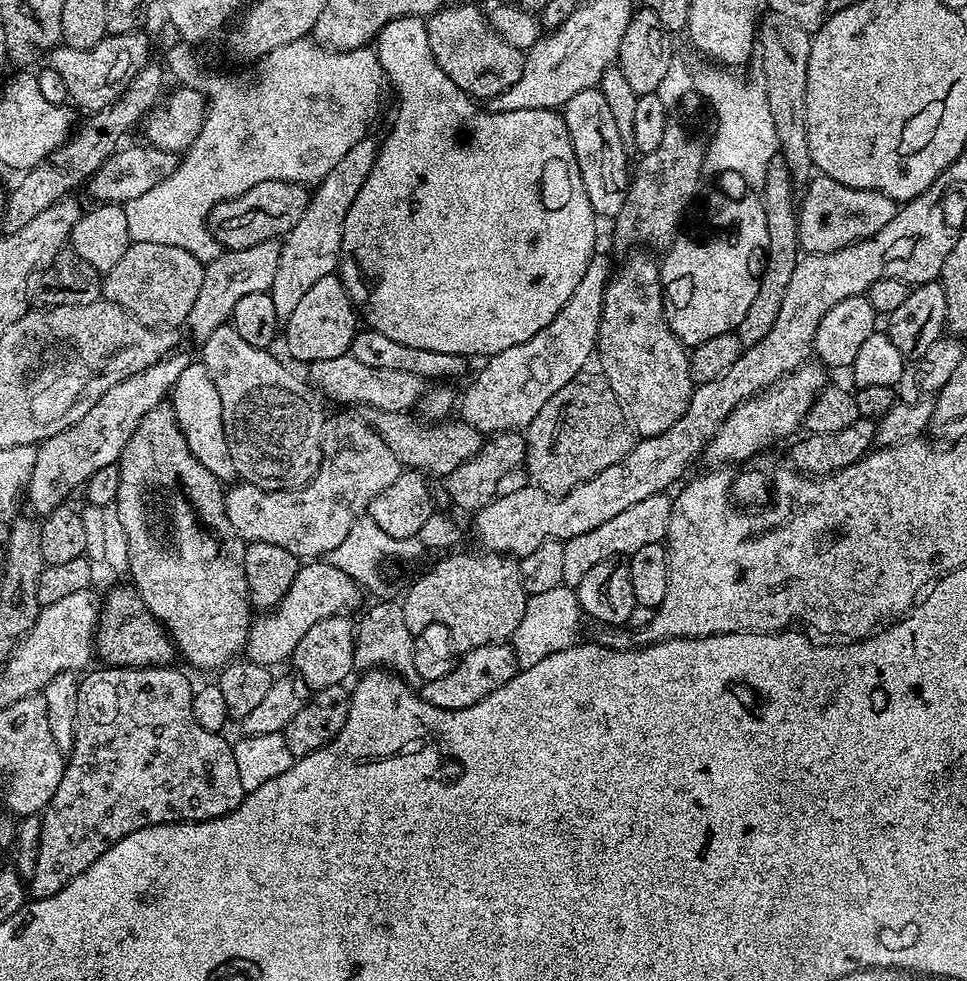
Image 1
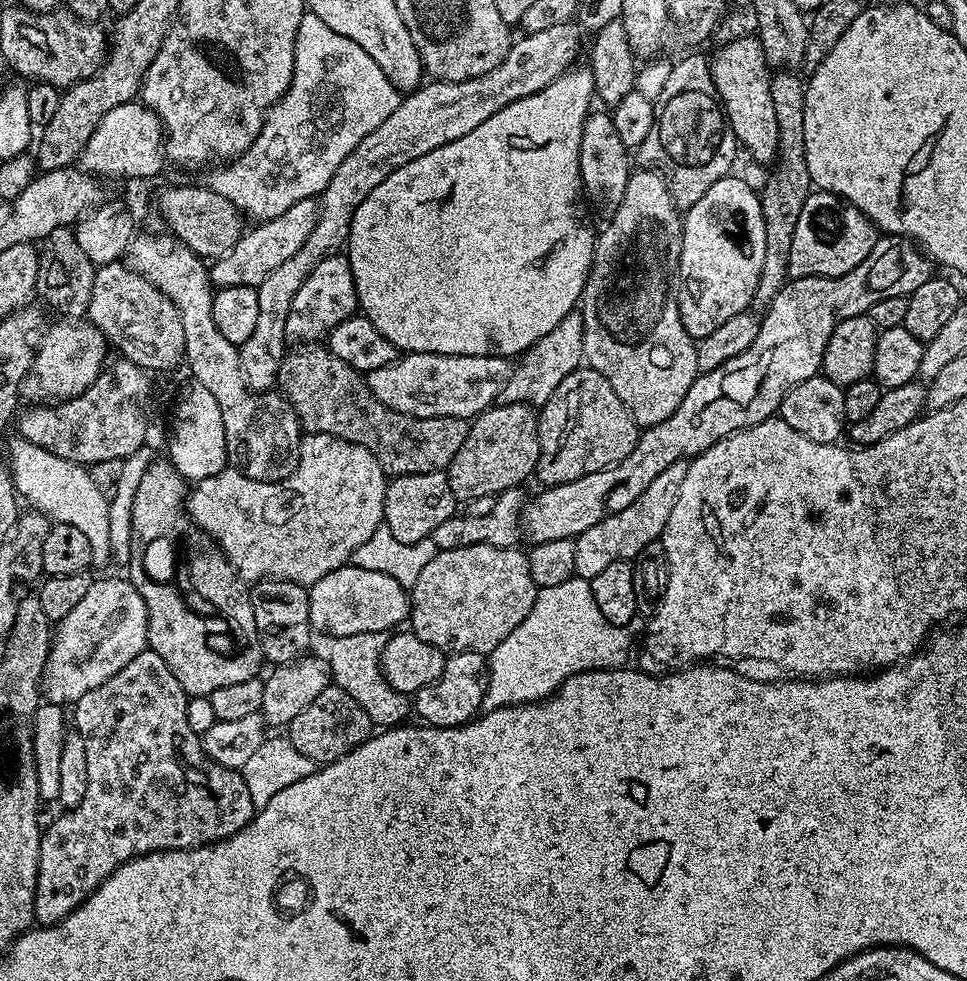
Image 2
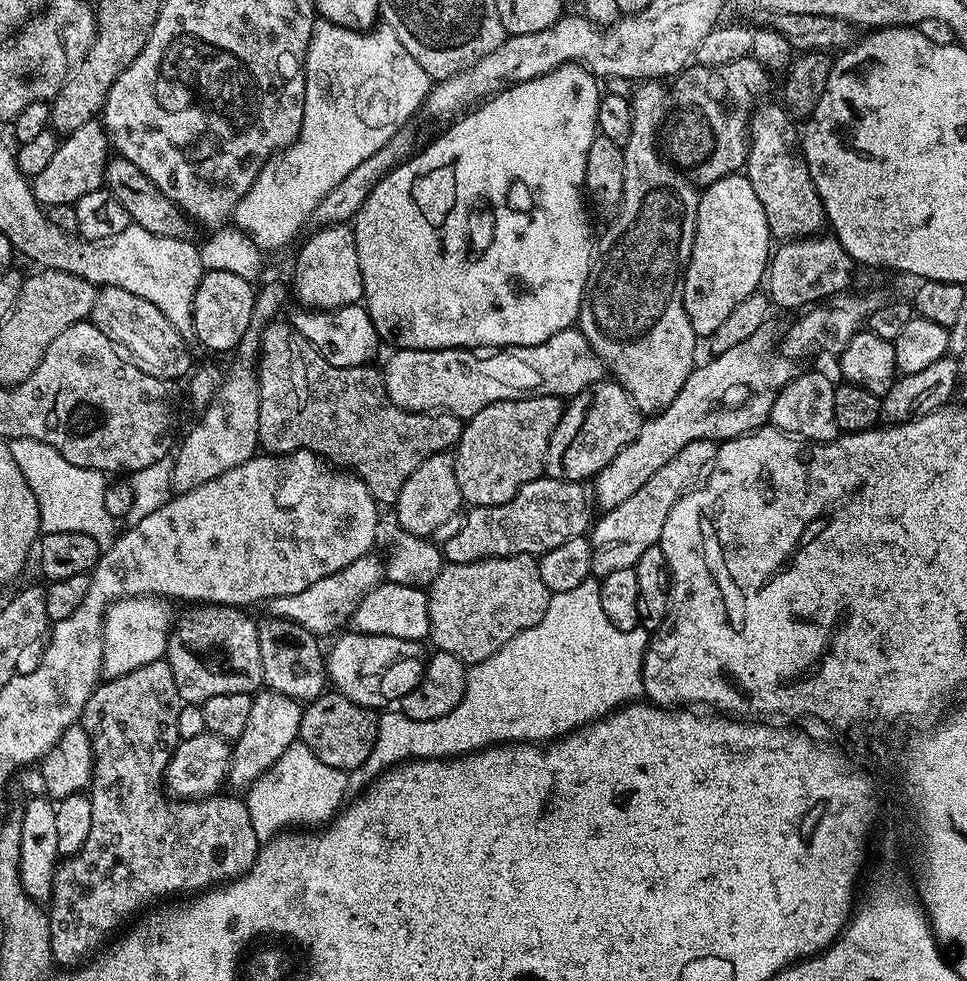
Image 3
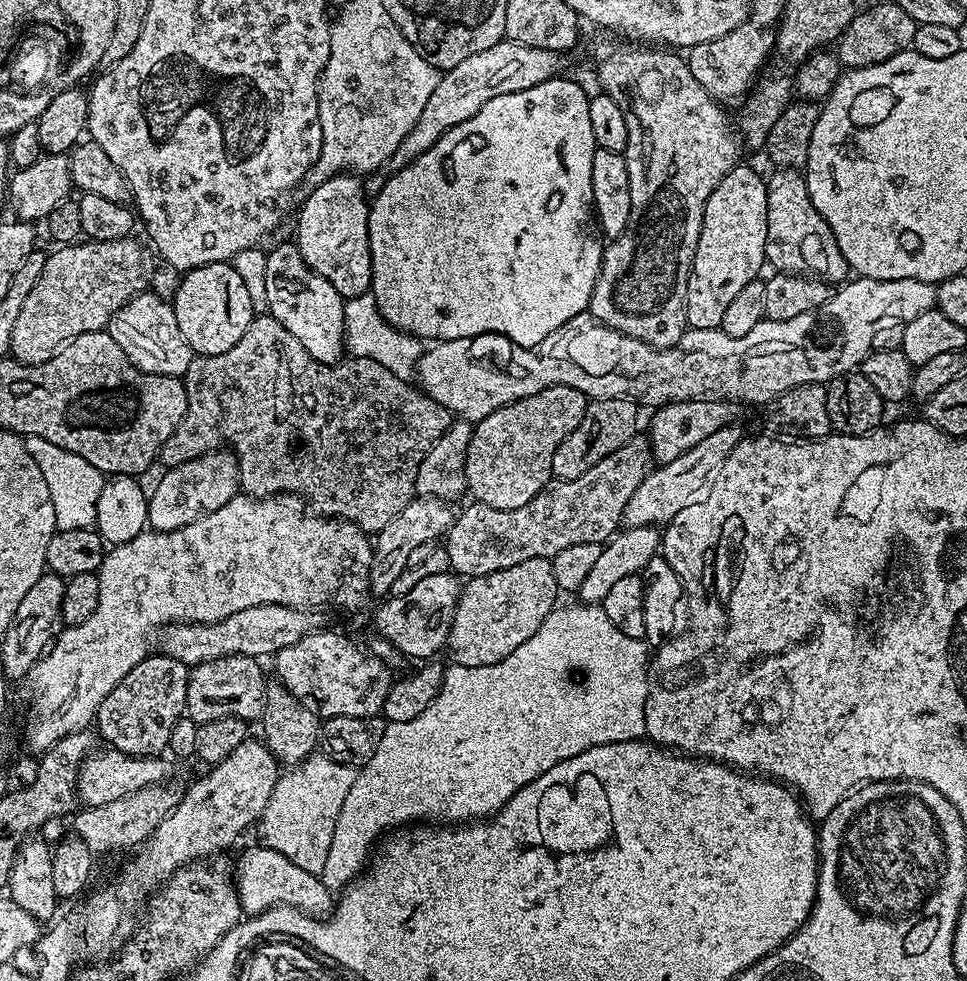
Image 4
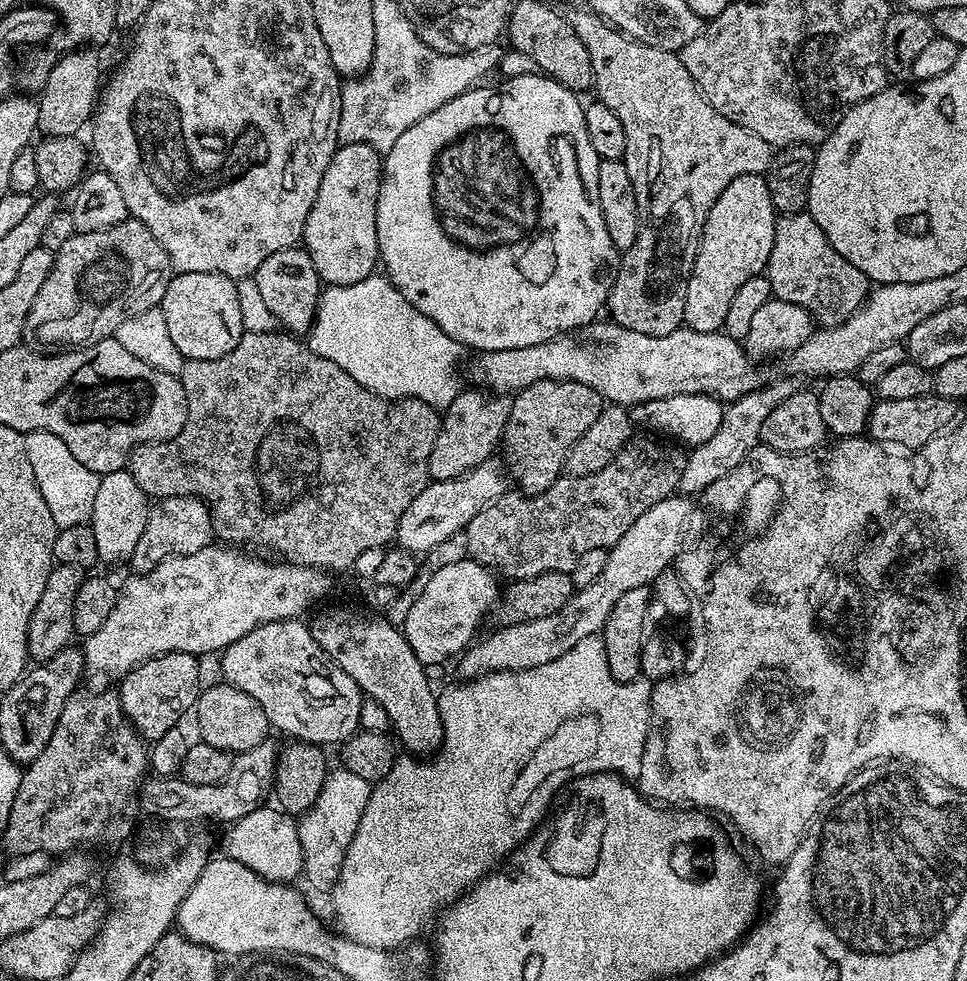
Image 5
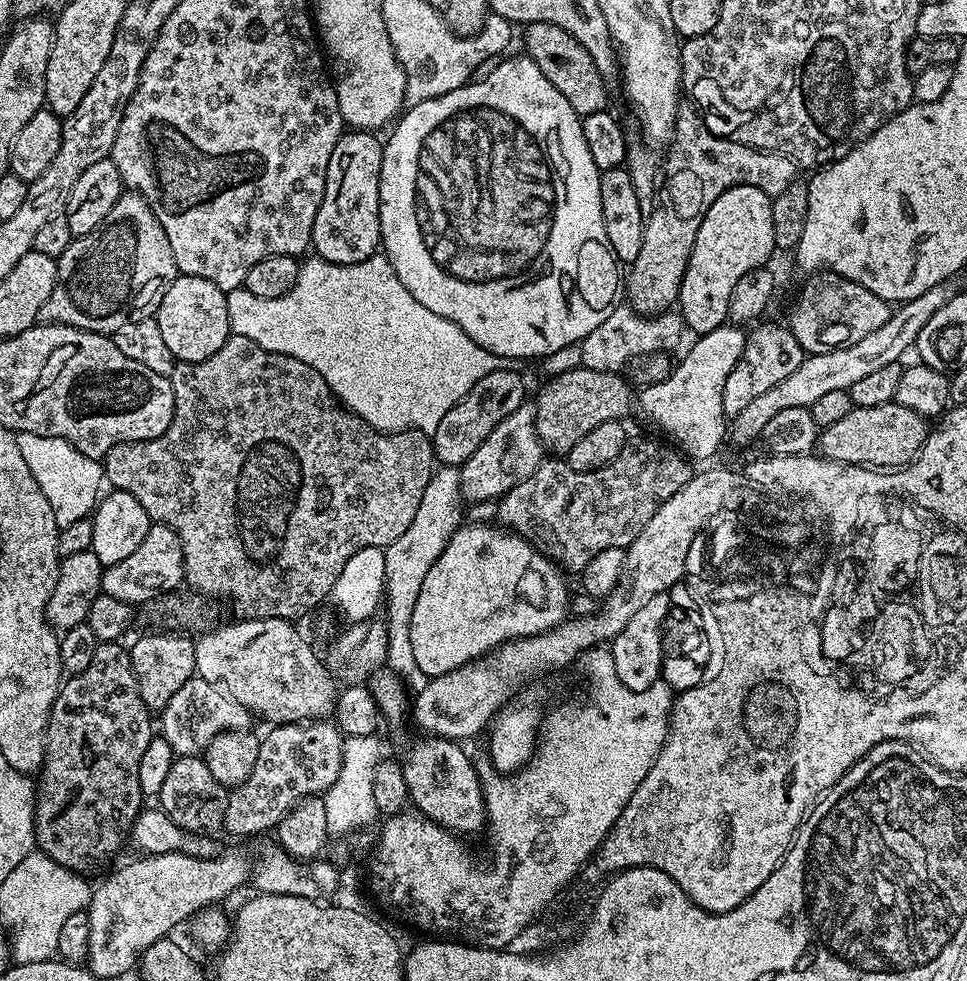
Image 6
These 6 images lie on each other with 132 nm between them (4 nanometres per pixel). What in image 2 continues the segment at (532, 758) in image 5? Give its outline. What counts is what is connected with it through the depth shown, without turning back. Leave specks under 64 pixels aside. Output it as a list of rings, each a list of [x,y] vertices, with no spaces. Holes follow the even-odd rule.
[[[573,578],[566,582],[561,582],[558,586],[546,586],[539,589],[536,593],[534,610],[530,610],[530,614],[526,614],[524,621],[518,626],[514,626],[514,630],[509,636],[502,638],[502,642],[498,642],[498,646],[488,656],[488,685],[486,686],[484,708],[491,710],[494,708],[509,708],[511,704],[534,704],[537,700],[547,700],[552,693],[557,692],[563,686],[566,678],[570,678],[574,674],[593,672],[595,668],[625,667],[629,663],[628,651],[632,648],[632,636],[628,631],[629,629],[625,625],[611,624],[610,622],[606,622],[606,618],[602,618],[602,610],[598,610],[598,602],[594,602],[594,590],[589,581]]]

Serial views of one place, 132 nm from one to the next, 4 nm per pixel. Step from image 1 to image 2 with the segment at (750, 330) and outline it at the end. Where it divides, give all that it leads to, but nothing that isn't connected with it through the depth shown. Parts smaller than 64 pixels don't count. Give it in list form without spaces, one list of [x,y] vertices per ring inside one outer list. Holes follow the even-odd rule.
[[[776,70],[772,72],[772,81],[770,82],[770,102],[774,102],[774,114],[778,118],[778,150],[776,151],[776,159],[771,165],[772,173],[768,176],[768,181],[764,184],[764,189],[759,189],[758,195],[760,205],[762,206],[762,222],[766,222],[766,258],[762,258],[762,274],[758,274],[758,290],[754,290],[754,298],[752,299],[752,308],[758,310],[766,310],[770,306],[770,302],[778,294],[778,290],[782,290],[782,286],[787,284],[790,277],[788,275],[788,263],[790,262],[790,238],[794,238],[794,229],[798,226],[798,218],[802,215],[802,205],[805,204],[808,193],[813,191],[814,185],[808,167],[806,166],[806,150],[804,149],[804,90],[806,87],[803,79],[796,77],[797,73],[792,70]]]

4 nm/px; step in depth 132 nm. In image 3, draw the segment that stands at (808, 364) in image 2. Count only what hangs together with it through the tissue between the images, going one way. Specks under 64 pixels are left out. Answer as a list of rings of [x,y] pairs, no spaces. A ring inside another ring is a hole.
[[[757,335],[751,343],[729,352],[713,355],[709,364],[701,363],[692,369],[678,398],[674,398],[664,412],[645,419],[635,442],[627,444],[594,478],[597,509],[622,506],[622,502],[626,502],[630,494],[642,490],[642,486],[650,482],[650,477],[662,470],[682,446],[690,446],[690,442],[699,440],[733,440],[735,436],[745,436],[769,423],[774,398],[778,398],[784,385],[792,379],[794,364],[779,355],[771,356],[768,351],[774,348],[774,340],[772,344],[771,338],[764,335]]]

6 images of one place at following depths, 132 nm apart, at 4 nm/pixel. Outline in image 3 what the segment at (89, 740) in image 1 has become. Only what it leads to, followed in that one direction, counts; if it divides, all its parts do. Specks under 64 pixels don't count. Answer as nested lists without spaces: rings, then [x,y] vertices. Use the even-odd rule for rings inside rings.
[[[167,659],[155,660],[146,666],[138,666],[138,670],[130,670],[130,674],[122,674],[113,680],[105,679],[103,682],[97,684],[95,690],[92,691],[90,698],[86,702],[82,723],[92,743],[93,759],[92,783],[90,785],[90,799],[92,801],[90,838],[86,838],[82,850],[78,850],[72,856],[67,857],[53,874],[53,888],[50,899],[50,906],[52,906],[52,908],[49,907],[47,909],[47,914],[48,921],[50,922],[52,958],[57,965],[79,965],[89,954],[95,953],[101,946],[107,945],[110,938],[115,937],[129,921],[139,917],[145,910],[151,909],[153,905],[160,902],[155,902],[155,900],[160,900],[163,896],[172,896],[175,892],[184,892],[180,894],[199,893],[201,890],[207,890],[229,880],[235,880],[236,877],[243,876],[245,872],[248,872],[250,866],[254,866],[256,856],[260,853],[262,847],[262,841],[258,838],[258,834],[254,834],[254,825],[250,822],[250,810],[248,809],[247,803],[245,803],[241,797],[239,800],[236,796],[220,796],[221,794],[213,794],[199,800],[178,800],[169,798],[162,791],[162,785],[165,783],[166,773],[168,771],[168,763],[174,754],[176,745],[181,741],[180,735],[178,734],[178,710],[180,709],[181,703],[182,701],[178,694],[178,686],[174,686],[174,670],[170,670]]]

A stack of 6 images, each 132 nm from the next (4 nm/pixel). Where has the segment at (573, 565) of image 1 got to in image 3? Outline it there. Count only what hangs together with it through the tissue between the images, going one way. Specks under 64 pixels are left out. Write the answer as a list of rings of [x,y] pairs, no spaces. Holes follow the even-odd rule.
[[[699,440],[690,442],[690,446],[682,446],[662,470],[650,477],[650,482],[642,486],[622,502],[622,506],[614,506],[603,513],[604,516],[595,521],[590,529],[592,541],[592,576],[603,578],[614,570],[635,568],[638,558],[642,558],[645,550],[660,543],[662,526],[666,526],[666,514],[670,514],[673,506],[680,501],[684,493],[689,491],[711,469],[716,460],[715,440]],[[701,475],[701,476],[700,476]],[[700,476],[700,477],[699,477]],[[697,479],[697,480],[696,480]],[[696,480],[696,481],[695,481]]]

